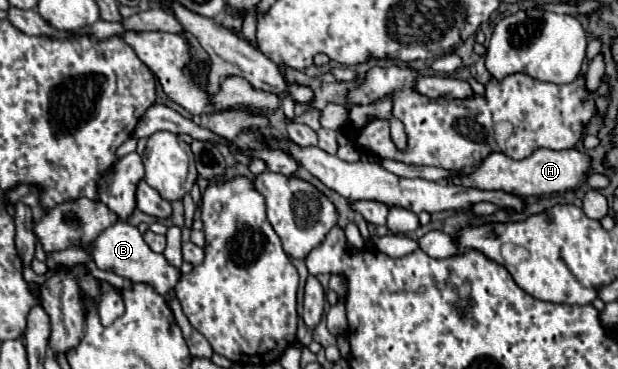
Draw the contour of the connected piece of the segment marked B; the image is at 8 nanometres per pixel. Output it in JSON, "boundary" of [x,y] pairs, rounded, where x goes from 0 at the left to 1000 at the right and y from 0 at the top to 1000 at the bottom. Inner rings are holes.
{"boundary":[[[186,599],[176,621],[170,621],[150,653],[150,707],[160,729],[196,745],[215,767],[225,767],[225,762],[241,767],[261,799],[270,799],[273,789],[280,789],[293,756],[293,734],[286,724],[280,724],[277,713],[270,713],[270,702],[264,691],[248,686],[241,675],[241,664],[235,659],[231,637],[225,631],[225,621],[202,604],[202,599]]]}

